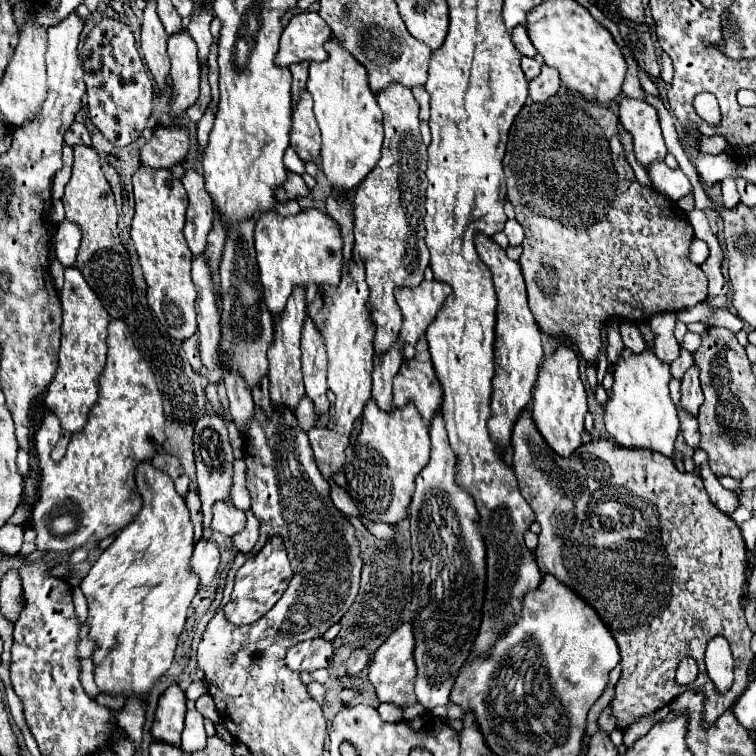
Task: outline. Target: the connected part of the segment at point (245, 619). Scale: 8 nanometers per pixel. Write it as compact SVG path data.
M281 537L269 539L265 547L251 559L245 561L245 565L235 575L235 589L231 595L231 601L225 605L225 617L233 625L251 625L259 617L263 617L285 593L289 579L293 577L287 551L283 547Z

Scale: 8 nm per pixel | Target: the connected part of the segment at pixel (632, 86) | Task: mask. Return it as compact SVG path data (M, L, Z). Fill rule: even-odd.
M627 55L627 77L625 77L625 83L623 83L623 93L627 97L635 97L635 99L645 99L645 91L639 83L639 67L635 63L635 59L631 55Z

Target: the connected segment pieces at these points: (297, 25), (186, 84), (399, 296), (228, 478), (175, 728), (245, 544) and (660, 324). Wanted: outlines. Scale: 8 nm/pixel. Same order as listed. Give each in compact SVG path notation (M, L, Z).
M297 13L281 33L277 65L289 67L301 61L321 63L327 59L323 43L331 37L331 27L319 13Z
M187 29L173 33L167 39L167 53L171 59L171 115L177 117L191 107L199 97L199 57L197 45Z
M423 281L419 287L397 287L395 299L403 311L403 327L397 343L405 359L415 355L415 343L435 321L449 291L451 287L441 281Z
M205 415L195 425L195 463L197 463L197 483L199 483L199 495L203 503L203 529L209 527L212 520L213 505L217 501L229 499L231 487L233 487L233 447L229 441L229 433L225 427L225 421L221 417L209 417Z
M173 683L161 697L155 711L155 723L153 723L153 737L157 741L169 741L171 745L179 745L183 721L185 721L185 693L183 689Z
M249 511L247 513L247 529L243 533L239 533L237 537L233 537L233 545L235 545L235 549L239 553L251 553L251 549L257 543L257 539L259 539L259 521Z
M661 313L661 315L653 315L649 319L649 327L655 335L655 339L653 339L655 355L665 363L673 363L681 351L677 339L675 339L675 325L677 325L675 313Z

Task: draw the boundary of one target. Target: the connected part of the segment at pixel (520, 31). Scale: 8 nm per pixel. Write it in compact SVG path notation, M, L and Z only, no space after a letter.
M517 25L517 27L513 29L511 35L513 35L513 43L515 43L515 47L517 47L525 57L535 57L535 55L537 55L537 51L535 51L535 47L533 47L529 35L527 35L527 27Z

